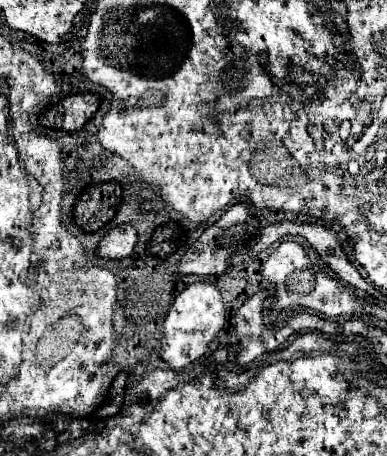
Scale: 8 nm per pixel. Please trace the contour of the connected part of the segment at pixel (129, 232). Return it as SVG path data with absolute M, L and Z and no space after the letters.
M128 223L112 227L110 233L98 243L96 255L100 259L124 259L134 251L136 229Z

